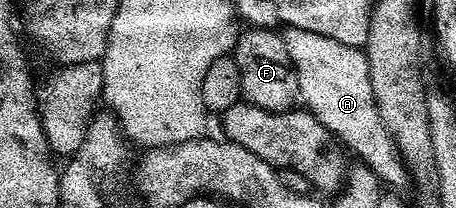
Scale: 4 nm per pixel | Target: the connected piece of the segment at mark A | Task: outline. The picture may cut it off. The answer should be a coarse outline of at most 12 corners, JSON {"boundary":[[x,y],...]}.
{"boundary":[[284,31],[304,109],[386,187],[407,182],[364,49]]}

